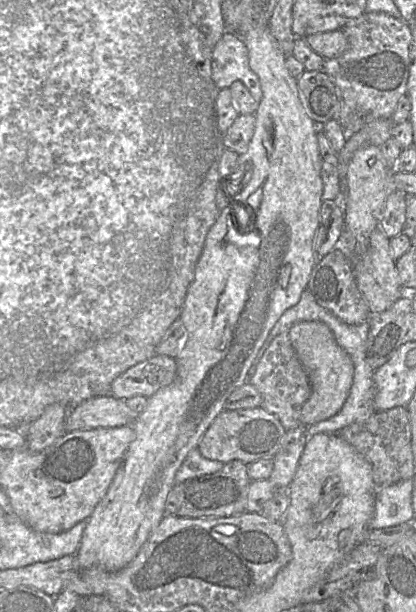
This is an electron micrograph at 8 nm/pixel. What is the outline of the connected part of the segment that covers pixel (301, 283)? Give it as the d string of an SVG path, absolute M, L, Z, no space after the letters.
M268 26L252 29L245 36L238 37L243 41L248 50L250 69L257 75L262 91L262 98L258 102L257 109L254 113L255 126L252 138L246 152L239 154L238 156L238 163L250 163L250 176L248 182L240 193L232 198L240 202L240 205L236 205L234 209L241 209L241 207L244 207L244 210L242 209L241 212L237 213L237 215L233 215L234 213L232 210L228 211L227 206L222 210L219 210L219 216L216 222L207 233L201 256L196 264L194 279L187 291L184 306L180 315L180 319L186 328L186 337L179 354L175 358L177 362L175 379L171 384L159 389L154 395L148 398L146 407L132 423L135 431L135 438L129 445L121 465L119 466L106 494L87 519L87 526L82 534L80 545L75 553L78 565L82 570L99 567L109 572L115 572L123 569L136 557L141 547L151 535L152 531L157 527L166 514L166 498L173 485L176 483L175 474L184 459L191 450L198 447L199 441L211 423L225 409L225 403L229 395L234 390L248 382L248 372L258 351L281 315L287 309L300 301L302 293L307 288L311 272L317 263L313 238L317 228L320 226L319 210L322 204L323 190L322 179L320 176L320 168L323 160L319 154L317 144L317 132L319 130L319 125L307 116L298 95L296 79L290 75L285 66L286 54L284 54L280 49L276 39L270 33Z

